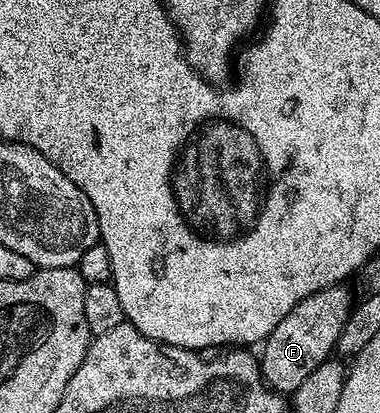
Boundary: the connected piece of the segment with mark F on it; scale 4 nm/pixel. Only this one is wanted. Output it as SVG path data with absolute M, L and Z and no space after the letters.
M345 283L333 284L322 292L304 298L304 302L297 304L288 318L284 318L284 322L280 322L276 330L272 330L272 334L260 348L262 378L268 388L279 394L293 394L300 382L304 382L304 378L308 378L308 374L316 370L316 366L331 359L337 339L340 338L352 309L350 292L346 287Z

